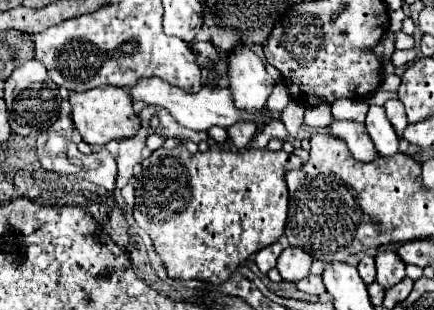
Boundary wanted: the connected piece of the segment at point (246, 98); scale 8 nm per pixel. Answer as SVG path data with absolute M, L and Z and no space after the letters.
M243 44L229 54L229 80L235 106L243 110L263 108L275 86L275 80L265 70L265 62Z

